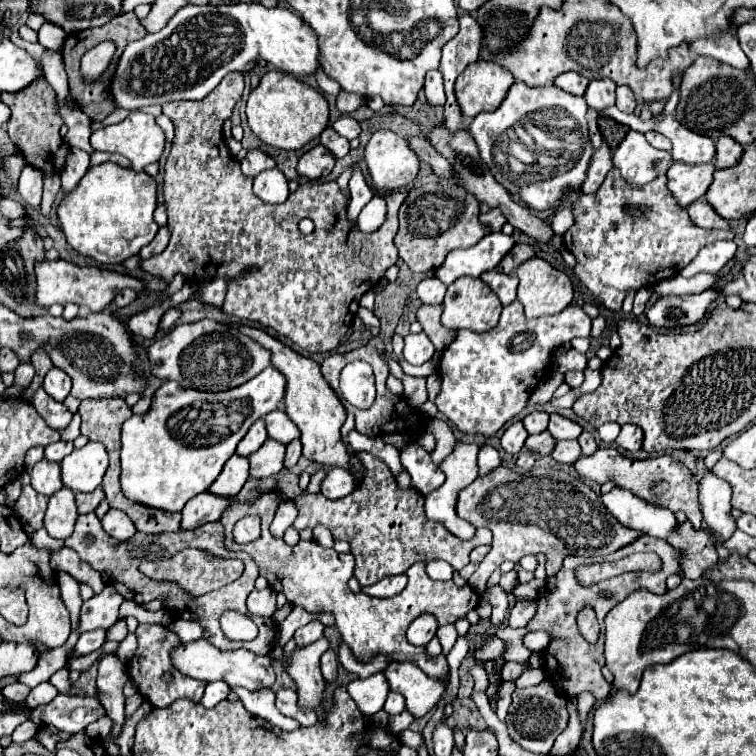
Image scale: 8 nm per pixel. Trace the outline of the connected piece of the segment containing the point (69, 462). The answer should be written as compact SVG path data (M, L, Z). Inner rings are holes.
M90 441L82 449L74 449L62 463L62 483L64 487L82 493L92 493L108 467L108 453L104 445Z

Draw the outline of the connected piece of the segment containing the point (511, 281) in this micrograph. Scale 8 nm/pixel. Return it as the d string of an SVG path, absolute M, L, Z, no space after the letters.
M488 271L480 279L492 287L492 291L500 297L502 305L510 305L516 299L516 289L518 289L518 277L516 277L516 273L504 275L500 271Z

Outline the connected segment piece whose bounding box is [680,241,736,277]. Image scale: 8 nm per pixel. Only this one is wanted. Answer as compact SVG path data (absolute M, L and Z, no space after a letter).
M714 241L712 245L706 245L700 249L696 259L680 271L682 277L692 277L696 273L720 273L720 269L734 257L736 253L736 243L734 241Z

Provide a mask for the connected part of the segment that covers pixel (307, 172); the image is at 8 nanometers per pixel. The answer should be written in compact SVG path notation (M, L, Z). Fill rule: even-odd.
M316 145L298 161L298 173L308 179L318 179L328 175L334 169L334 163L334 155L324 145Z

